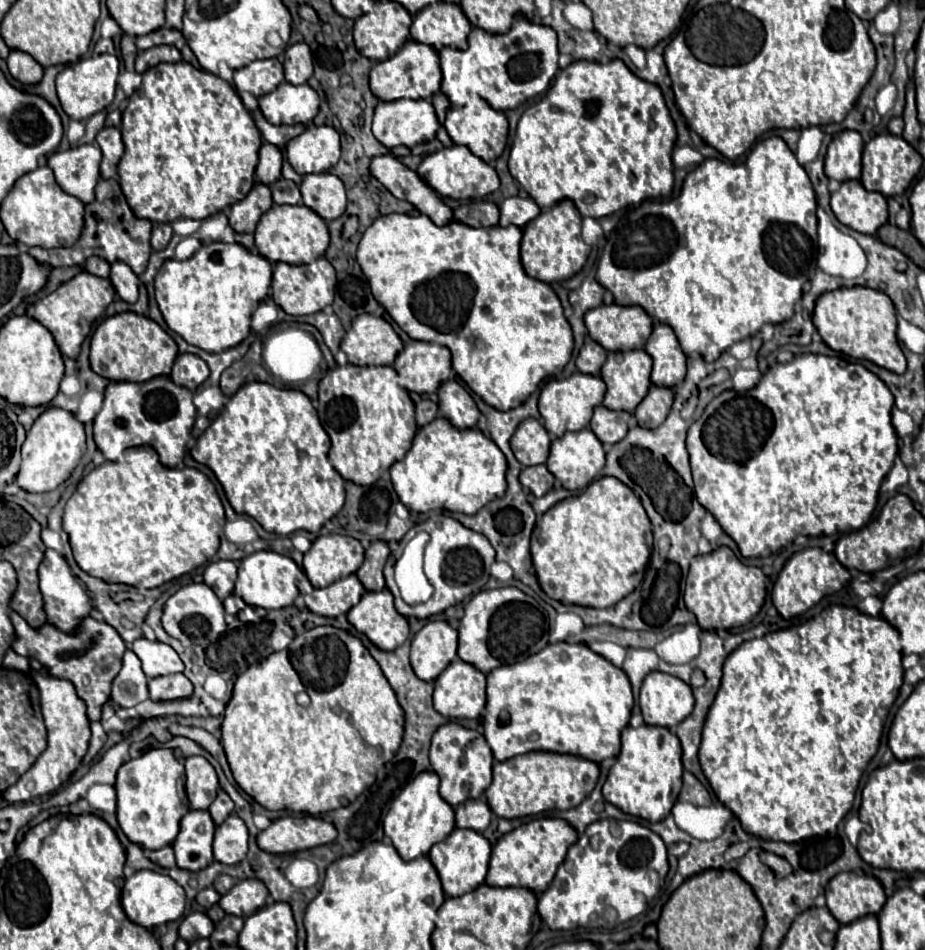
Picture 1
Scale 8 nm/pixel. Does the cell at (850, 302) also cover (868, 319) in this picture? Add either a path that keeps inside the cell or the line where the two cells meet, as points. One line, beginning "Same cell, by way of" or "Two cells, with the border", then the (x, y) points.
Same cell, by way of (857, 313)

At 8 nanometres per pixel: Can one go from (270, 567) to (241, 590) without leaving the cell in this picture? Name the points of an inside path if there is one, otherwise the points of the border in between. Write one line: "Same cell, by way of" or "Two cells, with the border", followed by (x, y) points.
Same cell, by way of (270, 594)

